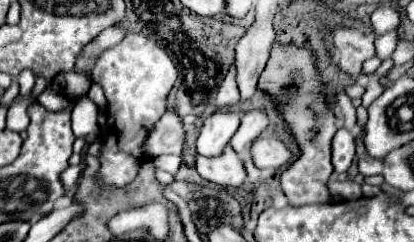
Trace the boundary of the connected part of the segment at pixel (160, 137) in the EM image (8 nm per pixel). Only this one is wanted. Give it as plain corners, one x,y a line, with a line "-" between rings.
169,109
149,133
149,139
145,141
145,155
147,159
155,159
163,153
181,155
183,139
185,139
185,131
177,115
177,109

